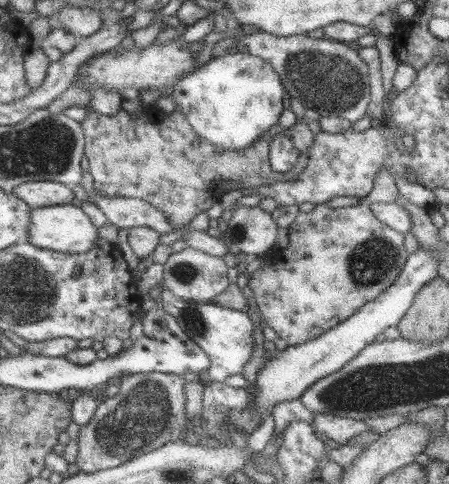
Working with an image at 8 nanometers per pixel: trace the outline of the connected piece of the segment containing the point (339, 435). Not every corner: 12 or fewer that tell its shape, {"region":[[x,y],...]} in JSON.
{"region":[[312,412],[312,427],[335,443],[370,431],[363,420]]}

